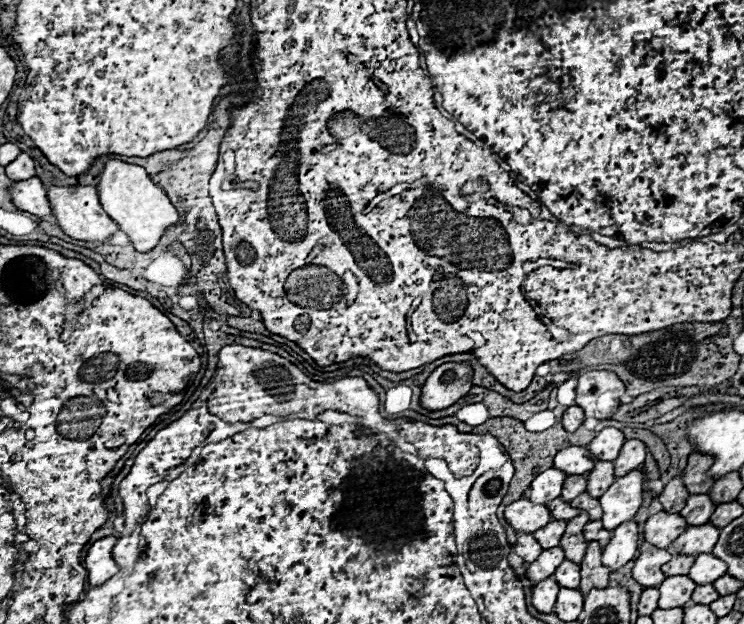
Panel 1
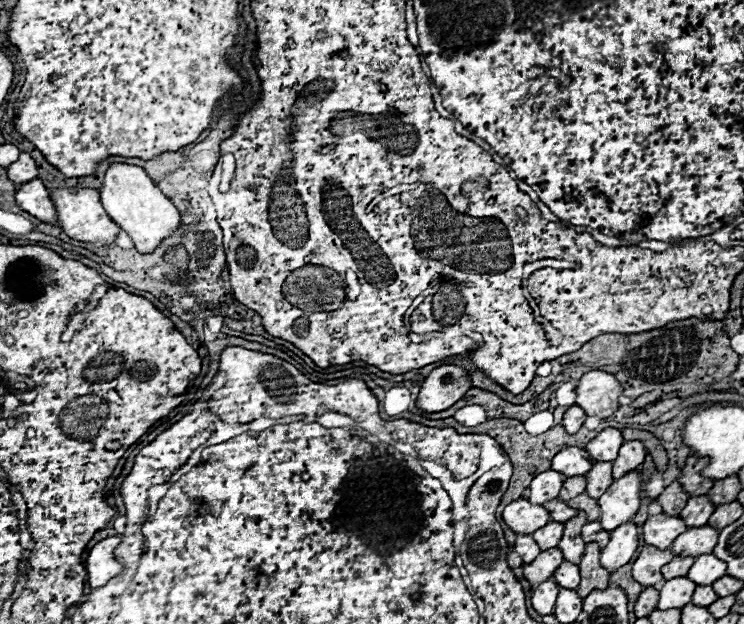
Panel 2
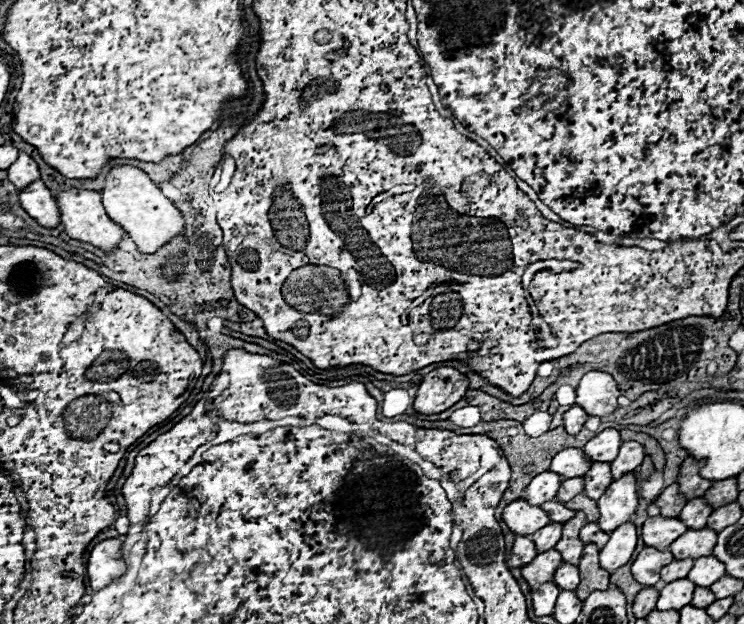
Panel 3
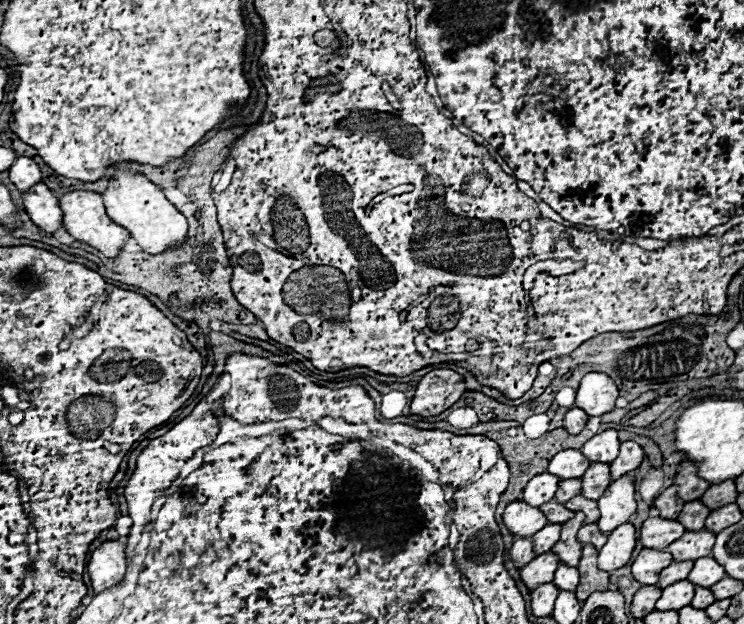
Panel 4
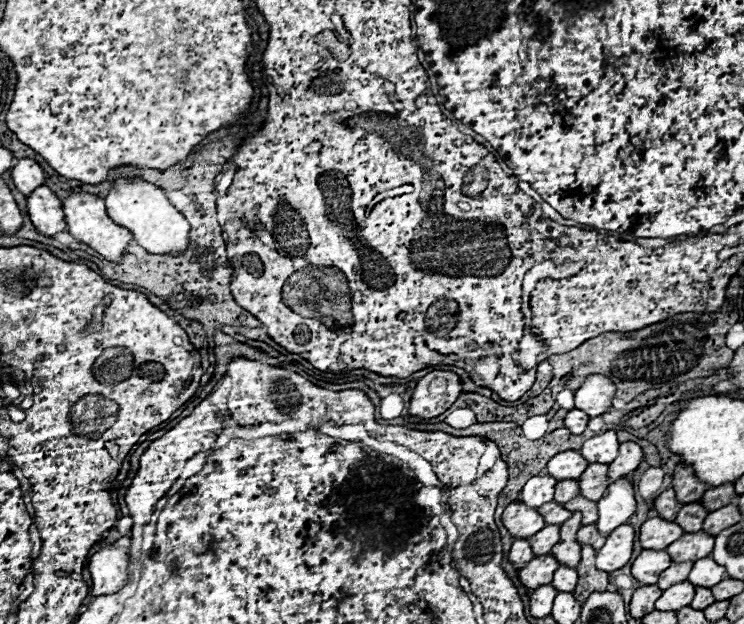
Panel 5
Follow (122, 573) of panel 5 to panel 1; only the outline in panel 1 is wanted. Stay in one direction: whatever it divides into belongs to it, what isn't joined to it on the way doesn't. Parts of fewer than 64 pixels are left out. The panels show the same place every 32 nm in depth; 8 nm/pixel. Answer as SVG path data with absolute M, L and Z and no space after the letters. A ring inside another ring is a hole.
M106 536L96 540L84 556L84 568L88 570L88 580L92 586L104 584L118 572L116 562L112 560L112 548L116 544L116 536Z

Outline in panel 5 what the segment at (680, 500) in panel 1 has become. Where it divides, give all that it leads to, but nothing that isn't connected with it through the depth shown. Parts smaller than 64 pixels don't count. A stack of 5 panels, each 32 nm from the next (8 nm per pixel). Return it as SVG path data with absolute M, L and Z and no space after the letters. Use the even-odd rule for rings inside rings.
M672 488L664 490L654 500L654 510L658 510L660 518L664 518L664 520L676 520L676 514L680 512L680 502L676 502L676 496L674 496Z

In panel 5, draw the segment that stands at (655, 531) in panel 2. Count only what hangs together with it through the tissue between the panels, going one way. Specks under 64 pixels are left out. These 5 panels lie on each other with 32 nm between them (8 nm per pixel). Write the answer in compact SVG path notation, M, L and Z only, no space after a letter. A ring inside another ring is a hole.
M648 518L640 528L640 542L646 550L666 550L674 540L678 540L684 530L676 522L662 518Z

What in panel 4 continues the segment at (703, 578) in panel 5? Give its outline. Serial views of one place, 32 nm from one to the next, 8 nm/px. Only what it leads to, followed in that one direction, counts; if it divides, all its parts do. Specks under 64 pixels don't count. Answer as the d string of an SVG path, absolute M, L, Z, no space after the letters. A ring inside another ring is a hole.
M704 556L704 558L698 558L694 562L694 568L692 572L688 574L688 580L696 586L702 586L702 588L710 588L712 584L716 584L720 578L724 578L726 572L724 572L724 566L720 566L712 556Z

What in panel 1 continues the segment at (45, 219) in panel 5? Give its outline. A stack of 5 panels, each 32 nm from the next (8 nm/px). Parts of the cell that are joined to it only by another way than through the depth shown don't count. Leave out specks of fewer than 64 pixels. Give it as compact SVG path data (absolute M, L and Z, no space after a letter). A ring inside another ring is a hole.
M32 176L28 180L20 180L20 182L12 182L12 186L8 188L14 206L18 206L24 212L30 212L38 218L42 216L50 216L50 202L46 198L46 190L40 182L40 178Z

